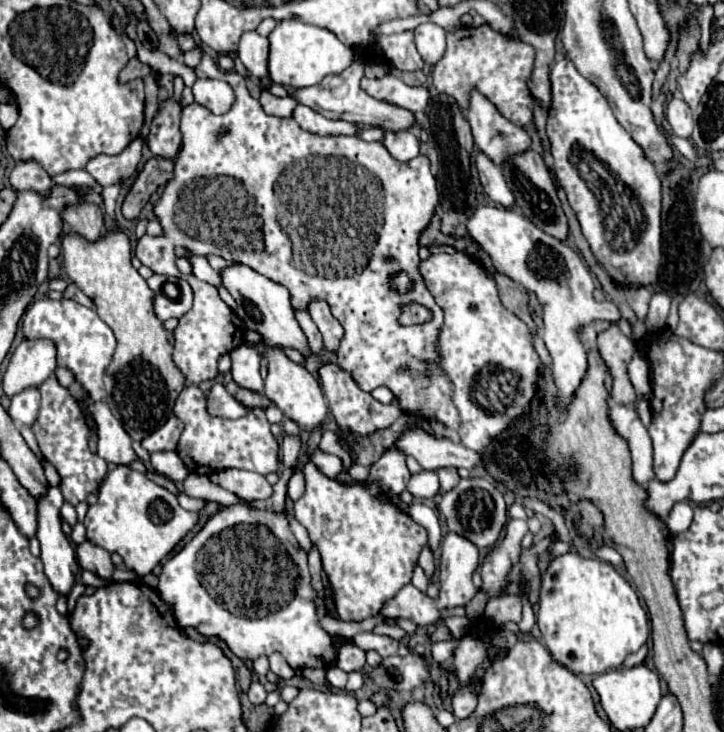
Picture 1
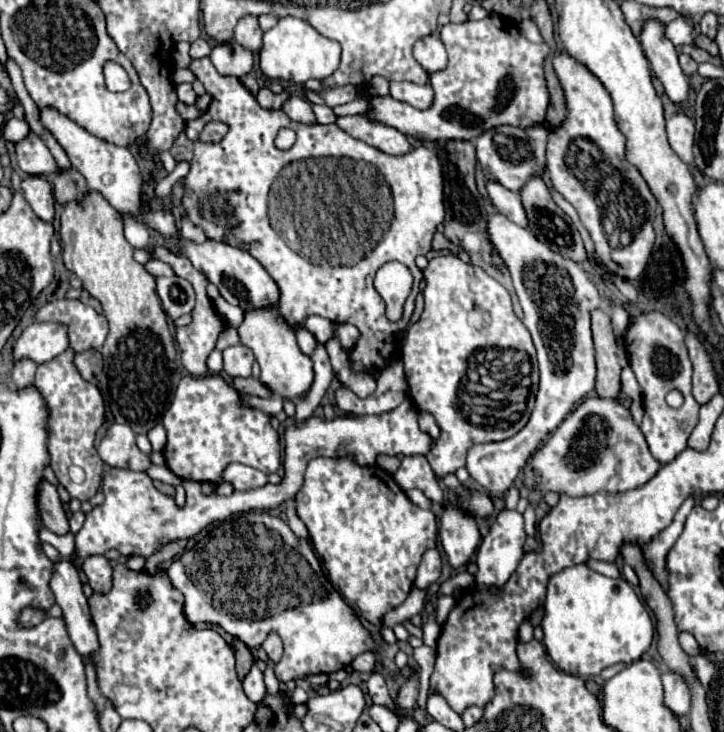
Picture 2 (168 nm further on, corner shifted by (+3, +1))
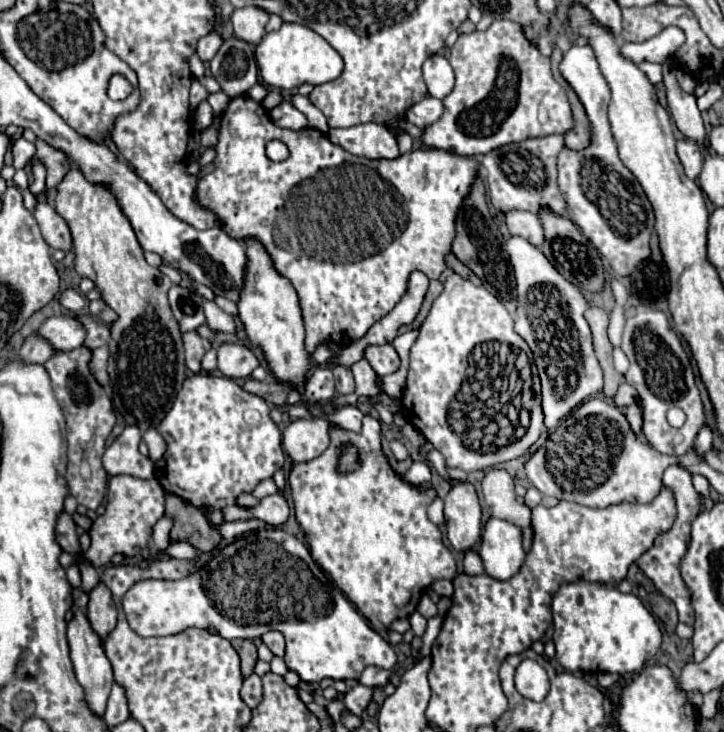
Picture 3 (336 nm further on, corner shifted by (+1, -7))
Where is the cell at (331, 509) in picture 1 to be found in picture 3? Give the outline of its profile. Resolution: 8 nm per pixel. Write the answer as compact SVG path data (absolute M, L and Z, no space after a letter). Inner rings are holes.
M364 415L360 433L336 425L330 427L330 439L330 447L316 459L292 463L288 483L296 519L304 529L314 561L330 573L334 583L376 631L388 631L394 619L410 617L416 611L422 593L434 581L456 575L456 561L444 545L442 531L426 517L426 507L436 499L436 489L422 491L406 483L390 467L380 445L380 421L372 415ZM344 443L358 445L362 467L338 475L336 461ZM340 567L350 567L350 571L342 571Z

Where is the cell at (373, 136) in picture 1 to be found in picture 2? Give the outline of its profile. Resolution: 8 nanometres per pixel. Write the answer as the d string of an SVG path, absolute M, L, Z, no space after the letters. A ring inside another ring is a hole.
M314 105L314 115L316 115L318 123L336 123L334 111L326 105Z

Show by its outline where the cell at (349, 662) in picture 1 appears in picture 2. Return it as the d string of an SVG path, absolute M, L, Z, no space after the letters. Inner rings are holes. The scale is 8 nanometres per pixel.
M366 651L366 653L360 653L358 657L354 657L352 663L350 663L350 667L352 667L354 671L374 671L374 663L376 663L374 653Z

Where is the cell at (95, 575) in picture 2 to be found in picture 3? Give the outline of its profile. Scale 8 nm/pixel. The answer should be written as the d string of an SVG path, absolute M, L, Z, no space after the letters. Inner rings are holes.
M100 583L92 593L90 593L90 603L86 607L86 617L92 627L92 631L104 641L108 633L116 627L116 609L110 591L106 589L104 583Z

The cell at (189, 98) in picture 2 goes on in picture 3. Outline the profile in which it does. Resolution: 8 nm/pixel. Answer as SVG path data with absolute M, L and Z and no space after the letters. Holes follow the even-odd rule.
M194 79L194 81L192 81L192 89L190 89L190 109L196 109L198 103L204 101L206 97L208 97L206 87L204 87L198 79Z

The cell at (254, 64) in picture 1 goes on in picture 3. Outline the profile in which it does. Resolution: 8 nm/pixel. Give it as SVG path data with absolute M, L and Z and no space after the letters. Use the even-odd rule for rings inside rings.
M240 7L232 11L234 35L246 43L260 43L266 35L264 27L268 23L268 13L260 7Z

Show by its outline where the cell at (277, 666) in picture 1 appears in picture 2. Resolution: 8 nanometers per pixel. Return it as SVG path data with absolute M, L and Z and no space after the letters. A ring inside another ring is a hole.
M274 633L268 635L268 639L264 641L262 649L268 653L270 661L274 661L274 663L280 661L280 657L282 657L282 641L280 641L280 637L276 637Z

